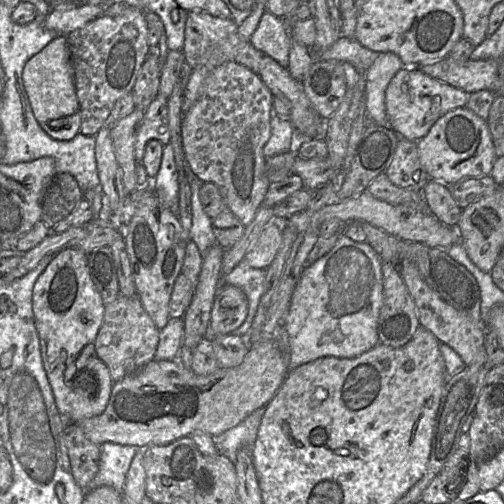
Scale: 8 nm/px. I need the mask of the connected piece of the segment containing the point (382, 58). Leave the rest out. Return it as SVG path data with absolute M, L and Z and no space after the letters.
M379 53L366 74L365 109L368 122L385 128L391 128L385 108L385 91L395 74L406 68L402 60L394 53Z

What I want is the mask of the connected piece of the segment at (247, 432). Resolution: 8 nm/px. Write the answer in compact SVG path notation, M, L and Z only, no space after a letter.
M265 407L259 408L238 426L215 438L218 450L234 463L235 454L242 447L252 447L265 413Z

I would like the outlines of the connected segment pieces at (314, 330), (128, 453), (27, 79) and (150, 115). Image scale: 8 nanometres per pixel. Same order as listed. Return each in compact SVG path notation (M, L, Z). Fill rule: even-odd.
M343 233L327 254L303 269L282 328L289 345L290 370L323 357L356 358L379 344L378 320L384 291L382 263L368 243L355 242Z
M104 443L100 445L99 470L91 482L89 489L85 490L85 495L88 491L102 486L110 486L118 492L123 492L126 476L129 471L132 459L140 450L142 449L134 446L123 446L113 443Z
M66 36L56 37L29 59L23 68L22 80L34 117L49 137L70 141L80 133L81 114Z
M158 94L145 110L145 117L135 144L136 162L142 163L149 141L158 140L166 146L170 144L170 139L168 98Z

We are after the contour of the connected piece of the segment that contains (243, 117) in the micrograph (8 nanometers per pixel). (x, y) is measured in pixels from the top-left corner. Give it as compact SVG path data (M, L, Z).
M236 62L215 68L205 79L199 97L182 119L182 139L187 161L203 183L213 183L224 195L228 209L247 227L256 217L270 183L265 175L263 148L271 136L273 95L260 77Z

